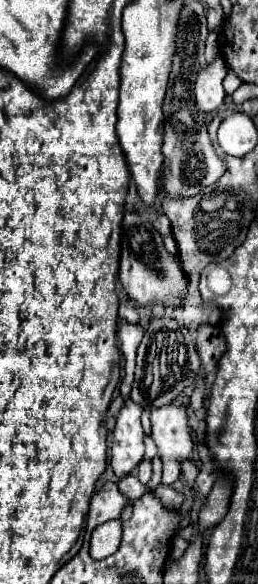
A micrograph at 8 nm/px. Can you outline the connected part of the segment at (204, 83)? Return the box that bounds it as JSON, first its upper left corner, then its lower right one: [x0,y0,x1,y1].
[195,53,227,113]

